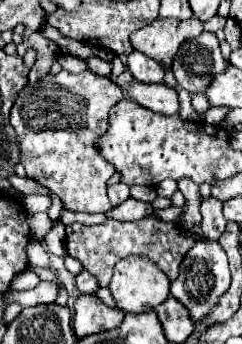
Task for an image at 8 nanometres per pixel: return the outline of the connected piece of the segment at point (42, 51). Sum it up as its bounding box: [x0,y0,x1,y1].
[17,31,57,84]

